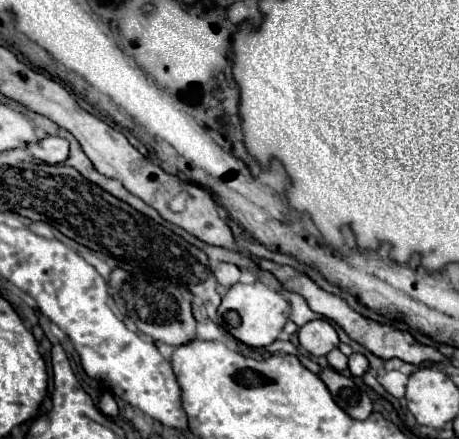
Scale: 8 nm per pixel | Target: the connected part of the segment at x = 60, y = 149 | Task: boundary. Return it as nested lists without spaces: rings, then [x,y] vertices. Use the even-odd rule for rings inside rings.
[[[47,135],[37,143],[27,143],[27,153],[31,153],[35,159],[39,161],[47,161],[49,165],[61,163],[67,159],[69,155],[69,143],[67,139],[61,139],[57,135]]]

